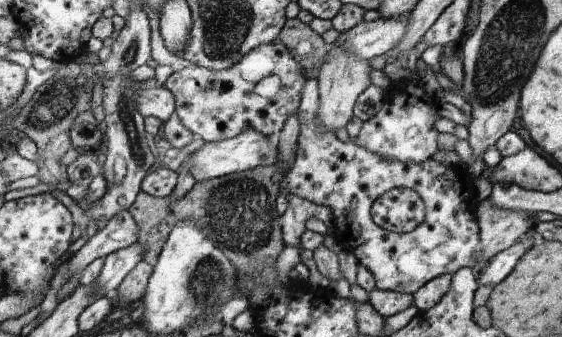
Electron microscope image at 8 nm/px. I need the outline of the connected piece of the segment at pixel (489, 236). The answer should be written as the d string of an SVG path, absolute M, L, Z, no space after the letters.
M487 200L479 202L475 209L479 223L480 259L471 269L476 277L479 269L497 253L508 249L519 237L535 225L531 213L494 209Z

